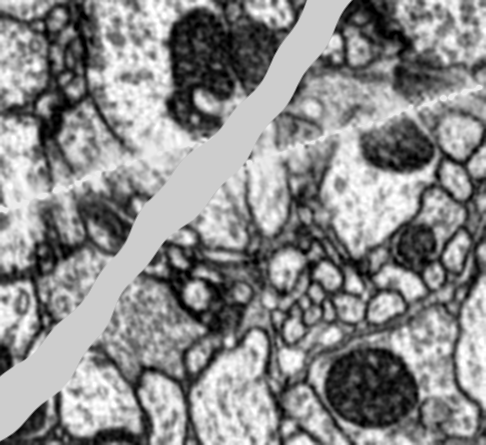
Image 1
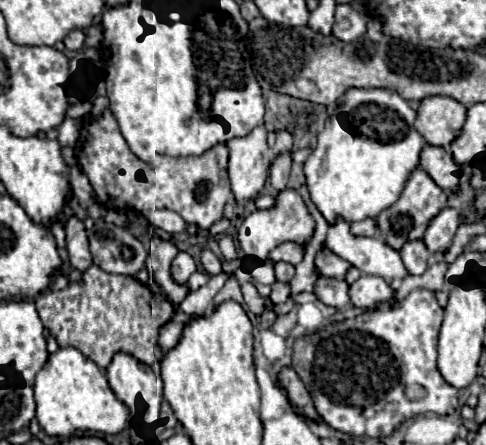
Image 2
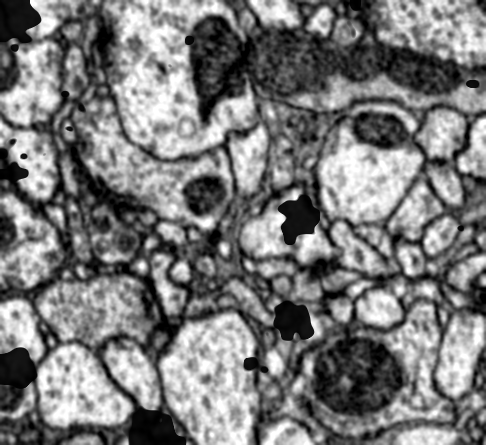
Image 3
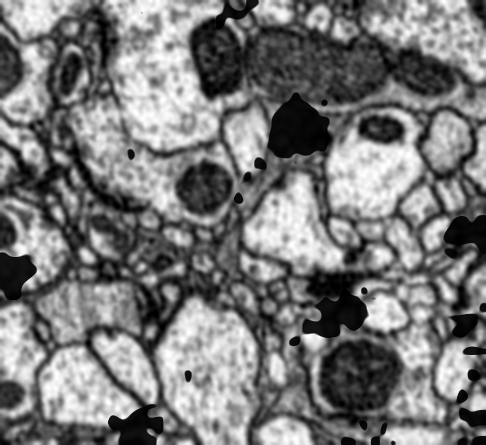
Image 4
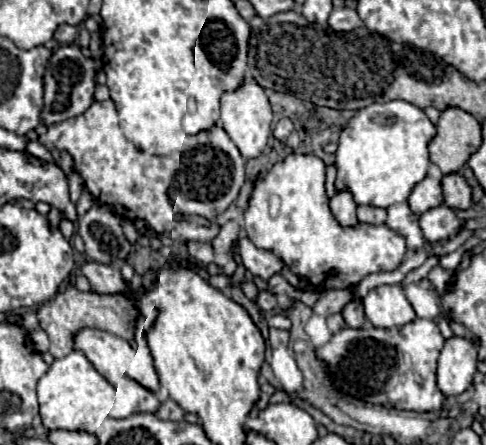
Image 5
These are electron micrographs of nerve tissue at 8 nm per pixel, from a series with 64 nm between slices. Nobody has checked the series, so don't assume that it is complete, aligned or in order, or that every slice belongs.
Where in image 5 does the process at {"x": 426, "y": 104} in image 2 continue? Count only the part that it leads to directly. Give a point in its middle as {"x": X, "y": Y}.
{"x": 460, "y": 136}

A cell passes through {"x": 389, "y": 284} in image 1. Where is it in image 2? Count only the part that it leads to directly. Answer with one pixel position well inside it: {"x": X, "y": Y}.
{"x": 370, "y": 255}

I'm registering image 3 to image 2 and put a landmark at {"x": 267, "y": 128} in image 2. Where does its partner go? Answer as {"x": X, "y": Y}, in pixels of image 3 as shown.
{"x": 267, "y": 137}

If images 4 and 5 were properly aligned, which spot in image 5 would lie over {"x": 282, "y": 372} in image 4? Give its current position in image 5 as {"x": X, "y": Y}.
{"x": 285, "y": 363}

